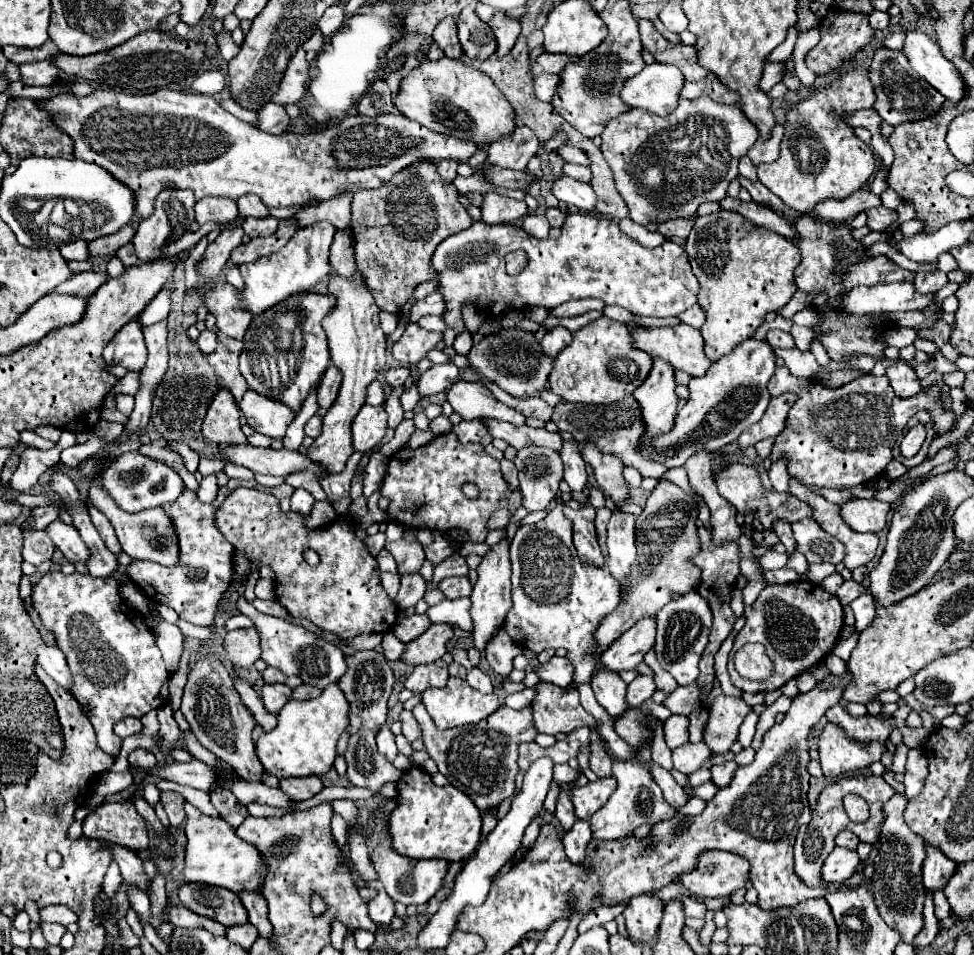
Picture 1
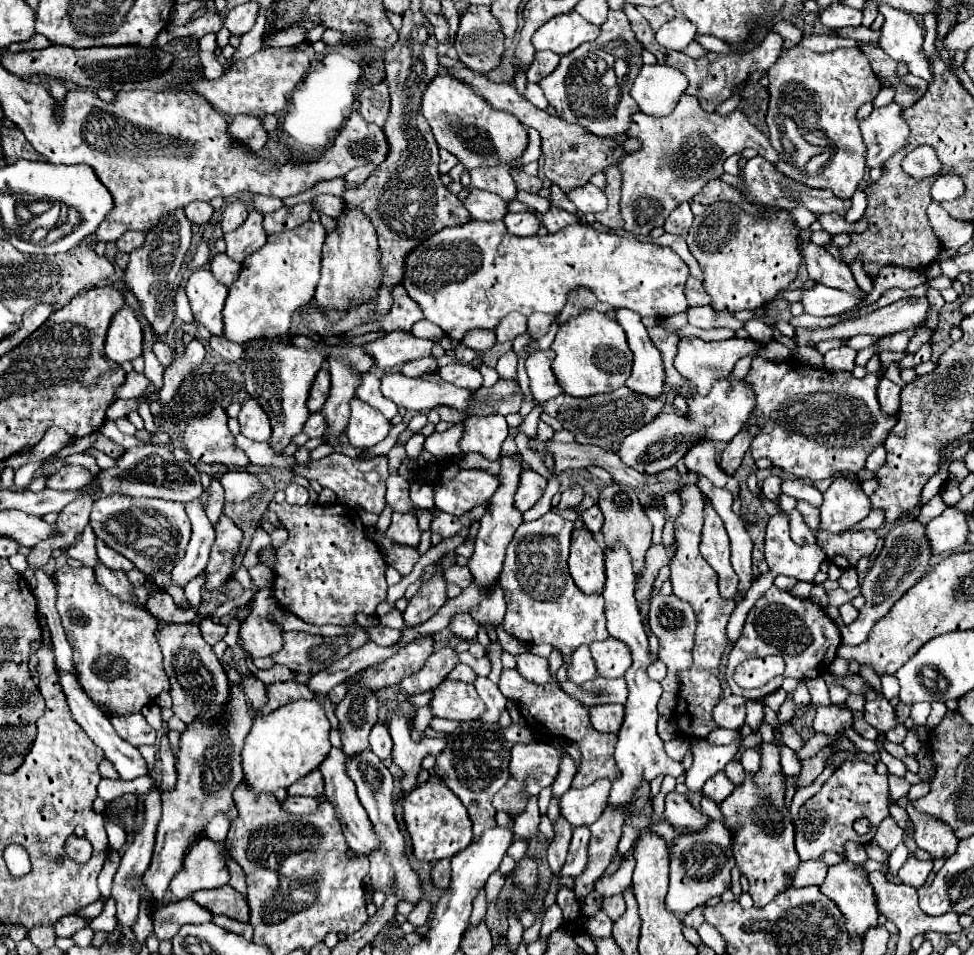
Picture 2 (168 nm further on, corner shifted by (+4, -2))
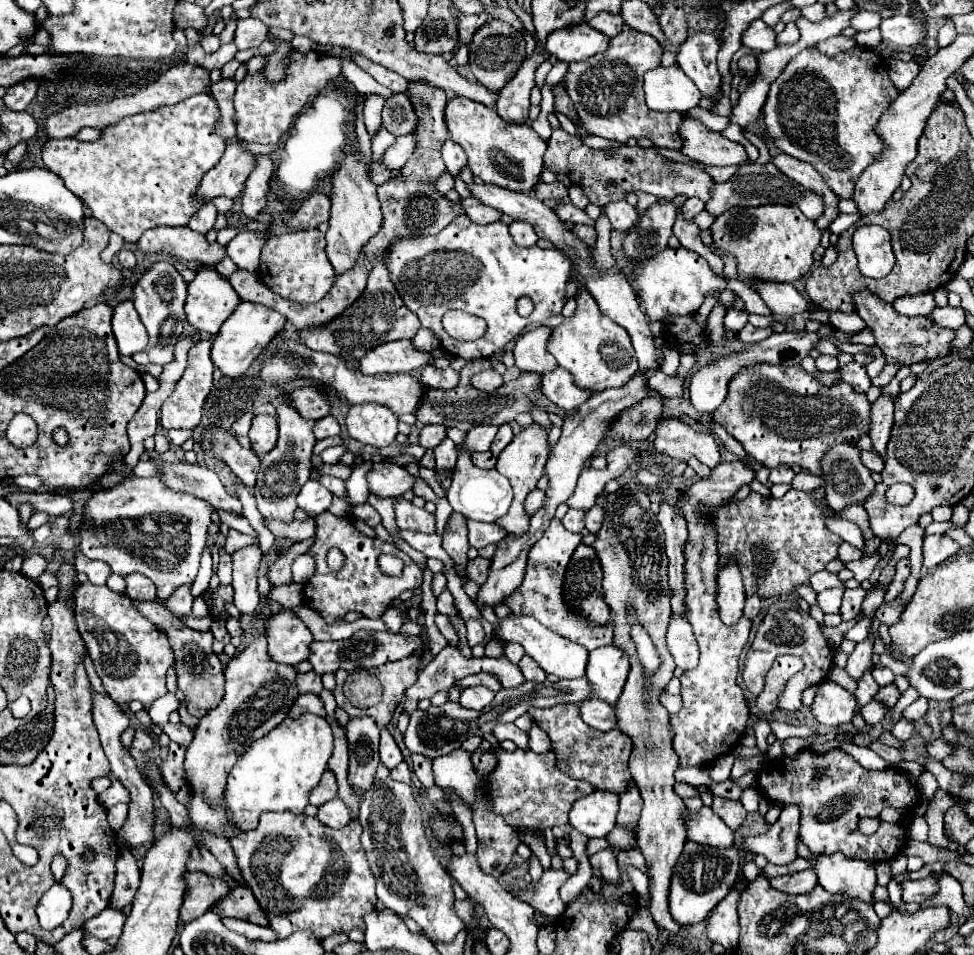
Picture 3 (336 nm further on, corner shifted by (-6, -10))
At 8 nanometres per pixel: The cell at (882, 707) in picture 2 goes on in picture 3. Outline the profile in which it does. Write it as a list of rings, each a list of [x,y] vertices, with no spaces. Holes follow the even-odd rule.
[[[891,683],[891,685],[885,685],[885,687],[881,687],[875,699],[877,699],[877,701],[881,701],[881,703],[885,703],[887,707],[893,707],[893,705],[897,703],[899,695],[901,695],[901,693],[899,693],[897,685],[895,685],[895,683]]]

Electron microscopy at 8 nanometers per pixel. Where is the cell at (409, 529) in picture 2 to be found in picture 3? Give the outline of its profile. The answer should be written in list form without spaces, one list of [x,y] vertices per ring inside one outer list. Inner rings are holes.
[[[395,497],[395,519],[397,527],[413,529],[421,533],[435,533],[435,515],[423,507],[415,507],[411,501]]]

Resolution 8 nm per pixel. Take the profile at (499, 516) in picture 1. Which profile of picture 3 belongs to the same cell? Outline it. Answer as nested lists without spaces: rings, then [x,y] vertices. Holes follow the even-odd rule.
[[[535,489],[535,491],[531,491],[529,495],[527,495],[527,499],[523,501],[523,507],[525,507],[525,511],[527,511],[527,515],[533,515],[535,511],[539,511],[539,507],[543,505],[543,491],[541,489]]]

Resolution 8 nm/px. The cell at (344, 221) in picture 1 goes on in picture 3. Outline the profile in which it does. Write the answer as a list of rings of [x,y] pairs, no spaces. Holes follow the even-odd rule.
[[[415,135],[397,137],[397,143],[385,151],[381,165],[385,169],[401,169],[413,155],[413,151],[415,151]]]

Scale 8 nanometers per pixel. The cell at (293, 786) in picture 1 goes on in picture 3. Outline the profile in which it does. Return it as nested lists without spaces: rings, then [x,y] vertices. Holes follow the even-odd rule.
[[[327,769],[327,771],[323,773],[321,783],[311,791],[311,795],[309,795],[309,803],[315,805],[315,807],[319,807],[319,805],[323,805],[323,803],[327,803],[327,801],[331,801],[331,799],[335,799],[335,797],[337,797],[335,773],[331,773],[331,771]]]

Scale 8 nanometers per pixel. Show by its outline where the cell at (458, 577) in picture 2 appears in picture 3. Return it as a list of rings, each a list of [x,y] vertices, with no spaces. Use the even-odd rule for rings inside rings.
[[[475,557],[467,563],[467,575],[471,581],[483,585],[483,579],[487,579],[487,567],[491,565],[491,559],[485,557]]]

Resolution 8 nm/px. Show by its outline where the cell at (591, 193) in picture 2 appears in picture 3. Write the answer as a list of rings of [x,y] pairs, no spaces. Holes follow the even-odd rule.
[[[615,201],[603,207],[603,211],[607,213],[607,217],[611,219],[611,225],[615,231],[621,233],[631,233],[631,229],[635,229],[639,225],[639,213],[635,211],[633,205],[629,205],[627,201]]]

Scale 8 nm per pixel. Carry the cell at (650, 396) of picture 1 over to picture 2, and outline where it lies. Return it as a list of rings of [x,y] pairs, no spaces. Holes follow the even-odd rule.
[[[615,309],[619,325],[627,333],[629,349],[633,351],[633,371],[625,385],[645,397],[657,397],[665,393],[665,369],[661,353],[651,343],[641,317],[627,309]]]

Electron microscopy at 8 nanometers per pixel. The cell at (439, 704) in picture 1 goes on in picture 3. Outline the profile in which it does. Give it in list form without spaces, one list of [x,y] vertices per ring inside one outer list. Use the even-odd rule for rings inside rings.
[[[467,687],[467,689],[463,689],[459,703],[463,703],[463,707],[467,707],[467,709],[481,711],[493,701],[493,697],[495,697],[495,691],[491,691],[487,687]]]

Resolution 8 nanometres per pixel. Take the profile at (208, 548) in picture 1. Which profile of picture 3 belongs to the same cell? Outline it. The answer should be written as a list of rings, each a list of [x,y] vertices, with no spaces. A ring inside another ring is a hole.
[[[251,545],[233,553],[233,589],[235,589],[233,603],[241,613],[253,613],[259,605],[257,591],[259,563],[261,563],[259,545]]]

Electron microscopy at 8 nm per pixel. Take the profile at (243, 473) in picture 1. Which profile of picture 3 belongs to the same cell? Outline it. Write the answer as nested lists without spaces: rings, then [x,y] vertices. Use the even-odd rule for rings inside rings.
[[[189,585],[179,587],[169,599],[157,599],[159,605],[163,605],[167,611],[171,611],[171,615],[175,617],[187,617],[191,615],[191,605],[193,605],[193,597],[189,593]]]

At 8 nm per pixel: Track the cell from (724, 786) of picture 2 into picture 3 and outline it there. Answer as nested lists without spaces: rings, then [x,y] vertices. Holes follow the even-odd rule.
[[[713,797],[713,807],[711,807],[721,819],[723,819],[723,823],[729,827],[729,829],[733,829],[733,831],[737,831],[741,825],[743,825],[743,821],[745,821],[745,817],[747,817],[747,811],[745,811],[745,807],[741,805],[741,803],[737,803],[737,801],[731,801],[731,799],[723,799],[723,797]]]

